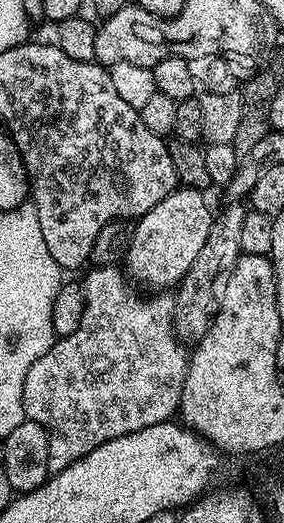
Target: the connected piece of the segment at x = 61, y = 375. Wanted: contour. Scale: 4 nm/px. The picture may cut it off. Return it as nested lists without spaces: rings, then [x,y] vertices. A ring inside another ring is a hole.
[[[98,266],[89,269],[89,271],[89,274],[84,278],[84,282],[82,281],[82,289],[84,291],[82,324],[78,324],[77,330],[70,336],[57,338],[52,343],[52,347],[46,352],[46,356],[38,359],[34,364],[34,368],[30,368],[30,372],[26,372],[26,380],[22,388],[25,419],[42,424],[42,428],[46,428],[48,433],[48,439],[50,440],[50,464],[48,468],[52,472],[64,470],[70,464],[82,460],[82,456],[94,452],[94,448],[98,448],[118,436],[126,436],[130,432],[138,432],[142,428],[150,428],[154,424],[162,424],[169,421],[179,411],[182,388],[188,371],[190,350],[182,339],[176,335],[176,329],[174,328],[175,297],[168,292],[152,292],[147,295],[149,298],[143,298],[139,294],[141,291],[126,277],[125,271],[116,266]]]

